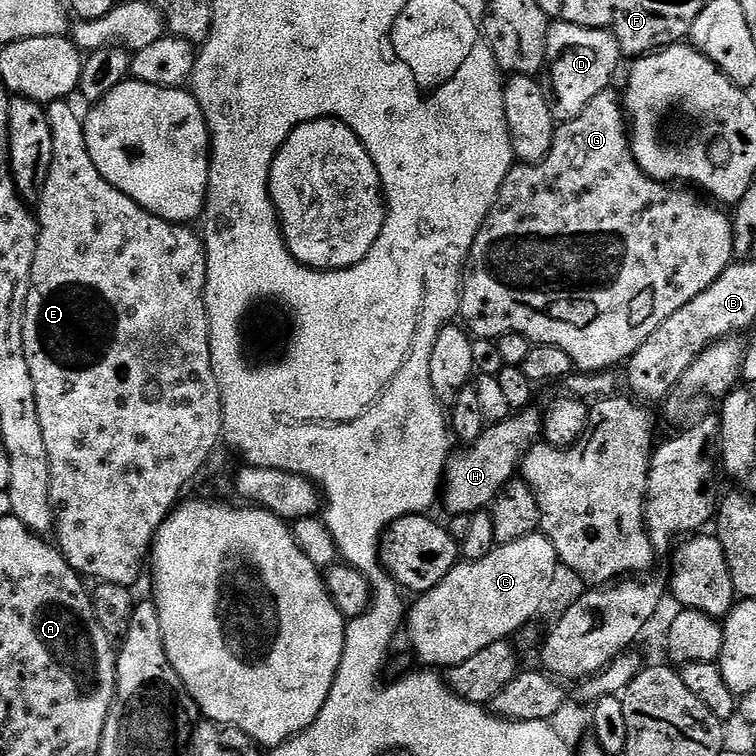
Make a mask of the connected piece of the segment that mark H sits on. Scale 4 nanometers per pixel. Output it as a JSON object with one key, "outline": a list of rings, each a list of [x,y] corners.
{"outline":[[[533,406],[527,410],[517,411],[503,420],[485,428],[477,440],[451,457],[444,470],[442,485],[442,504],[452,516],[468,515],[485,511],[496,496],[506,486],[506,482],[517,475],[524,455],[542,436],[542,412]]]}

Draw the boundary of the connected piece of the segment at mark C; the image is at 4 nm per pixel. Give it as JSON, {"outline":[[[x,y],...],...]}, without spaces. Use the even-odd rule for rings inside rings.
{"outline":[[[537,530],[530,533],[526,538],[518,538],[518,542],[513,544],[502,544],[496,546],[490,554],[481,560],[469,560],[467,562],[457,563],[454,570],[450,570],[450,574],[446,574],[446,578],[442,578],[442,582],[438,582],[438,586],[434,586],[430,591],[423,593],[419,597],[420,600],[416,605],[411,605],[410,611],[406,616],[406,633],[412,639],[412,648],[416,651],[416,656],[421,660],[421,665],[431,666],[436,670],[447,670],[458,666],[458,662],[466,662],[466,658],[474,658],[474,654],[479,654],[480,651],[486,650],[486,646],[494,646],[494,642],[499,640],[508,640],[515,637],[525,626],[531,625],[532,620],[540,612],[540,607],[544,604],[544,599],[548,596],[548,591],[552,588],[552,583],[556,580],[556,568],[558,569],[558,561],[554,546],[548,540],[543,532]]]}

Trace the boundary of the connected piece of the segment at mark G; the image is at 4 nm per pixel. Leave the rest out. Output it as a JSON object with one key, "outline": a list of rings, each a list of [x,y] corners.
{"outline":[[[609,90],[590,98],[586,110],[572,120],[565,120],[559,125],[552,139],[550,150],[544,160],[536,164],[517,163],[507,174],[498,190],[498,198],[486,218],[482,222],[482,230],[478,230],[478,238],[474,238],[474,246],[468,255],[467,265],[462,273],[462,291],[460,294],[459,319],[463,327],[475,339],[499,340],[502,334],[522,334],[533,344],[549,344],[558,346],[558,350],[566,350],[570,354],[573,365],[581,373],[606,372],[615,369],[615,364],[623,365],[686,302],[698,298],[702,290],[714,286],[718,278],[733,263],[734,241],[732,239],[732,222],[729,213],[721,210],[715,203],[701,198],[695,191],[683,192],[683,187],[673,186],[668,182],[657,182],[647,176],[632,157],[632,141],[630,128],[626,123],[626,113],[619,95]]]}

